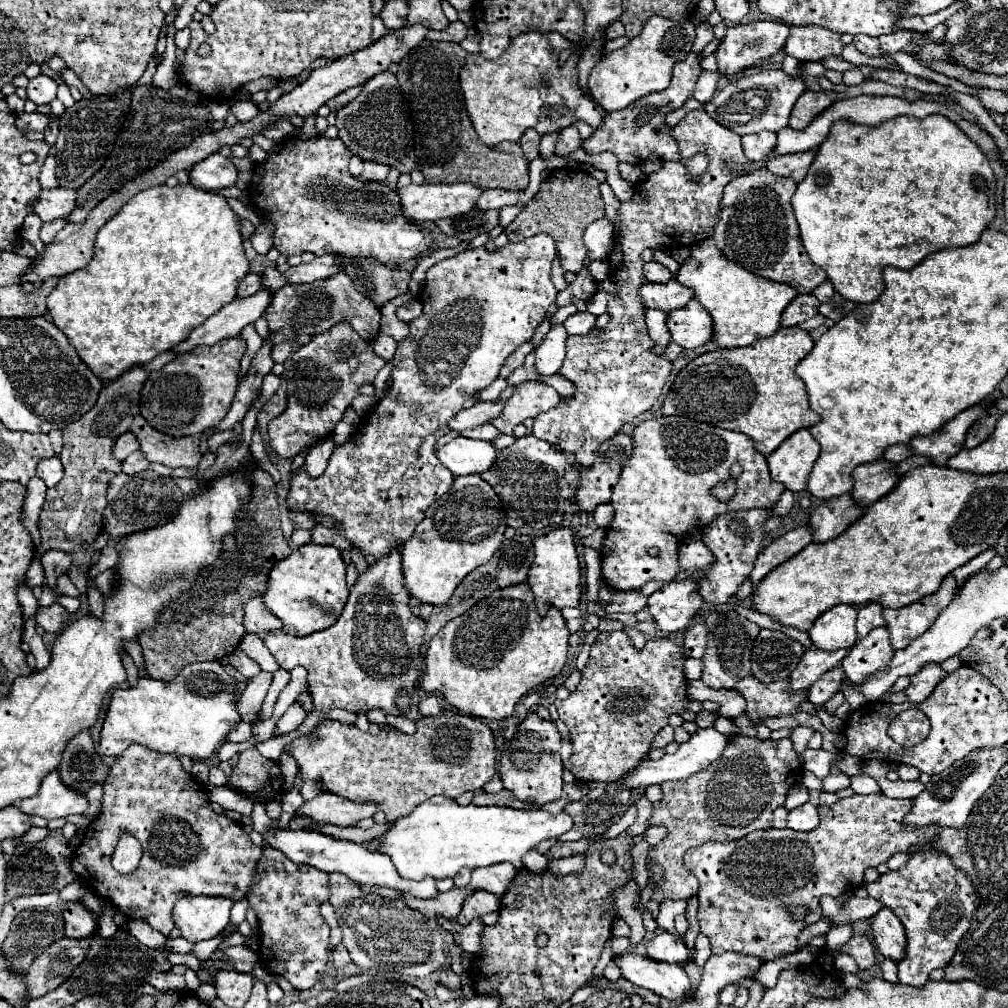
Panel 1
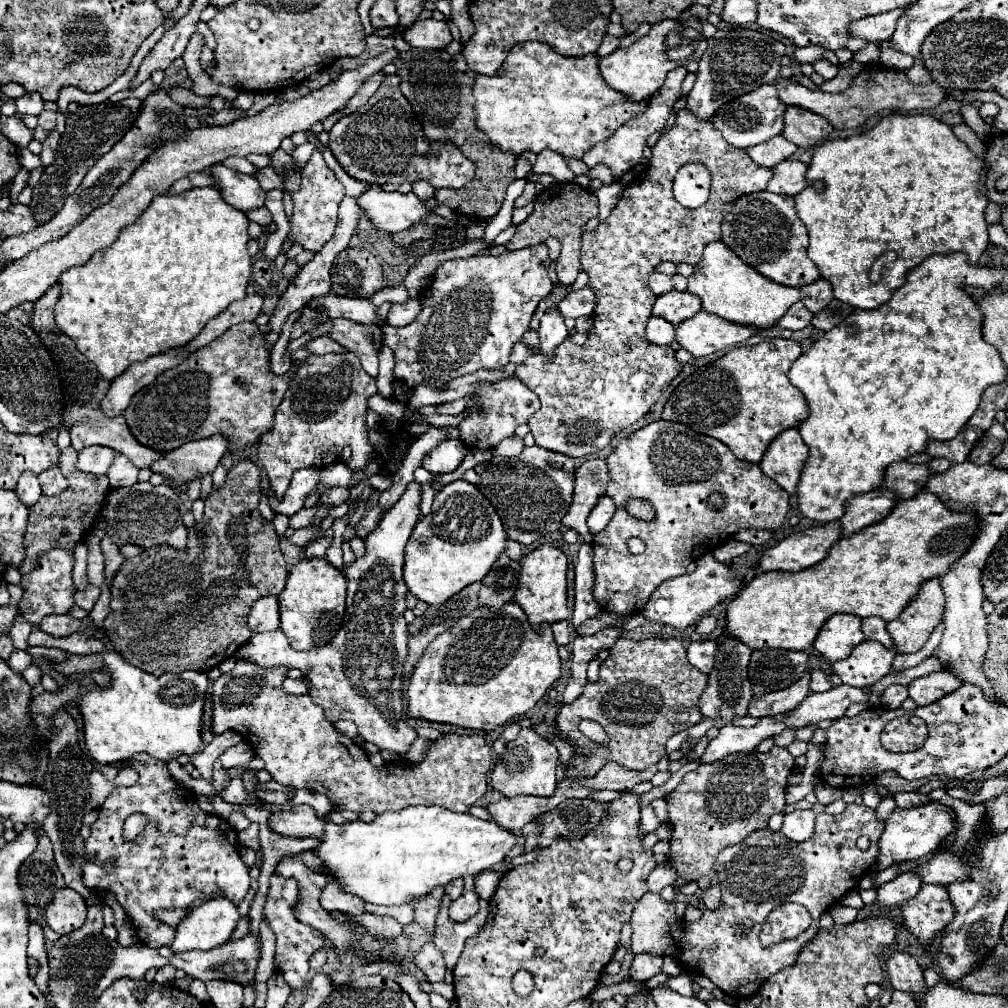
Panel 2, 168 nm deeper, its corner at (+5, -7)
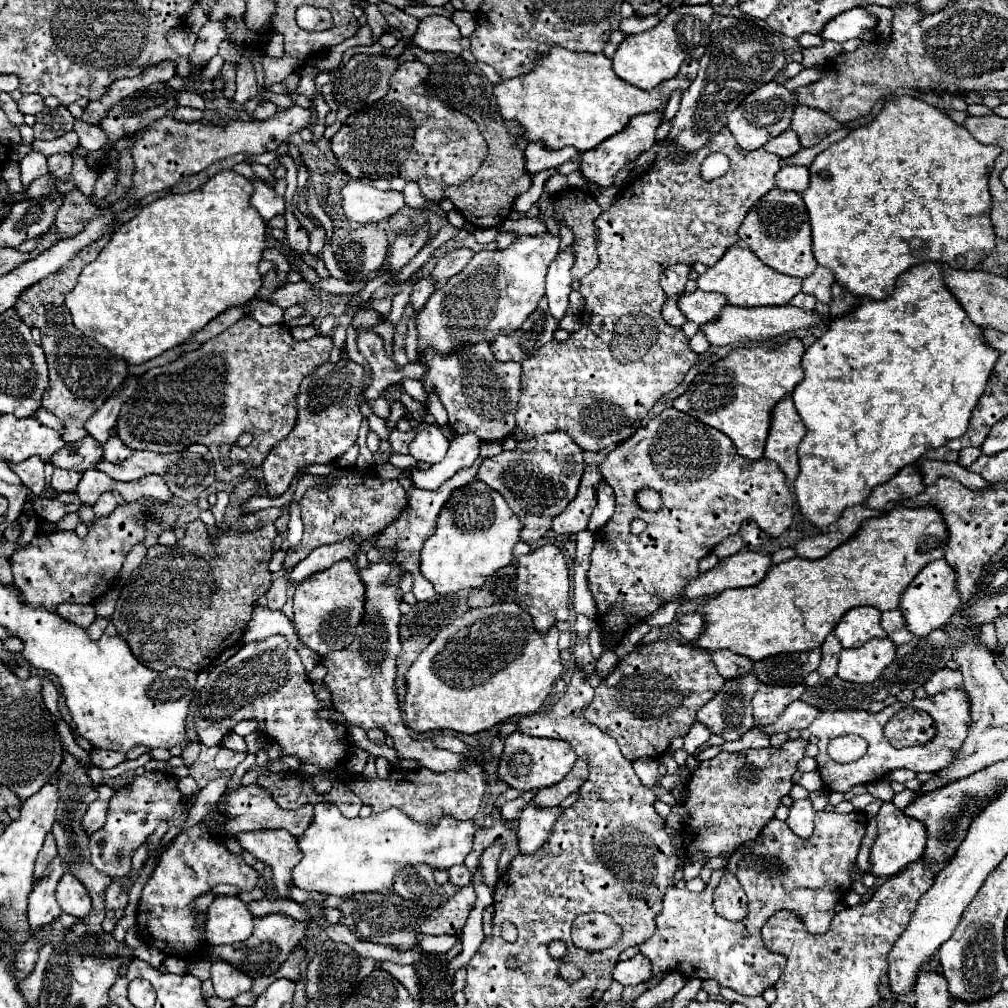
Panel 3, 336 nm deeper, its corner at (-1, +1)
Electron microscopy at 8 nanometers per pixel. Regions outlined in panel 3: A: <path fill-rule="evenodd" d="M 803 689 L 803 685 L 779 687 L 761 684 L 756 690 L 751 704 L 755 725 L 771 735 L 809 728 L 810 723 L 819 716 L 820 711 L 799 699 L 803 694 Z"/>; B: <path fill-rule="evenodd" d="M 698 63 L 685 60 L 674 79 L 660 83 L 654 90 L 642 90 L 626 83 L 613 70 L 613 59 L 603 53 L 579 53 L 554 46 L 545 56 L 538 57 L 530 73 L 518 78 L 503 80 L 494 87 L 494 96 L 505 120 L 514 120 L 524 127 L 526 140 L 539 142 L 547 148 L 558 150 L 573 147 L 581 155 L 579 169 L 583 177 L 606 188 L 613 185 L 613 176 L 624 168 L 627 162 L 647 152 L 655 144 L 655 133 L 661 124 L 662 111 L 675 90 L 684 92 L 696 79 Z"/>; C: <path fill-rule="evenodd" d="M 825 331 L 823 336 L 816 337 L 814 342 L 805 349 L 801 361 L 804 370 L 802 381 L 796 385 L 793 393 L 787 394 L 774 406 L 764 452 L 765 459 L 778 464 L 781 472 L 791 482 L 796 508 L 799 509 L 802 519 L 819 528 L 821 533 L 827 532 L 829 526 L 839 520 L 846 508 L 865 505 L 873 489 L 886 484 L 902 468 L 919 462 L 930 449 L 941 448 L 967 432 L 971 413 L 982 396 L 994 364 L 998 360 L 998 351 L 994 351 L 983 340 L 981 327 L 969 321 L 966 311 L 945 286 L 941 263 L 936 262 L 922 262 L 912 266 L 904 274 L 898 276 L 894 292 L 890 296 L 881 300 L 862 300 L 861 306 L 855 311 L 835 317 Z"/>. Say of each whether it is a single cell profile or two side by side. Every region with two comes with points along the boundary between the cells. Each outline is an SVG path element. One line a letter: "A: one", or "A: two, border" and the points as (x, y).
A: two, border (799, 699), (792, 702), (774, 723), (760, 727)
B: two, border (661, 112), (659, 110), (635, 115), (619, 132), (603, 139), (595, 147), (580, 154)
C: two, border (791, 394), (792, 403), (805, 428), (801, 442), (796, 448), (799, 471), (791, 483)

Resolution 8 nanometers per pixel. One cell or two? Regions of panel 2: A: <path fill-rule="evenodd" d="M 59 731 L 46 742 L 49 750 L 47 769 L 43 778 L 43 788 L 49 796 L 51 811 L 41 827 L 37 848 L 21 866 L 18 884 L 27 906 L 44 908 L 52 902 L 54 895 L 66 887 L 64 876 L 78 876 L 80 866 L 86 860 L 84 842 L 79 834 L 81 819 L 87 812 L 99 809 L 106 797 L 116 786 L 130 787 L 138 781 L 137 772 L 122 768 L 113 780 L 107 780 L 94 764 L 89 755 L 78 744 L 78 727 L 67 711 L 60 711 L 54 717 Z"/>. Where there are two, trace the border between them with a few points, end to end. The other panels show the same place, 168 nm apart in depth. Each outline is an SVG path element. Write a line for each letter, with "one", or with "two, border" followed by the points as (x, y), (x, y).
A: two, border (42, 834), (51, 841), (55, 863), (64, 875)

